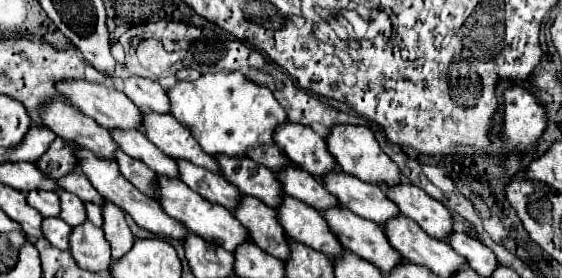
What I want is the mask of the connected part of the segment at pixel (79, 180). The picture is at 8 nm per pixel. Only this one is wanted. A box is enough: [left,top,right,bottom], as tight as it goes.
[58,171,104,205]

